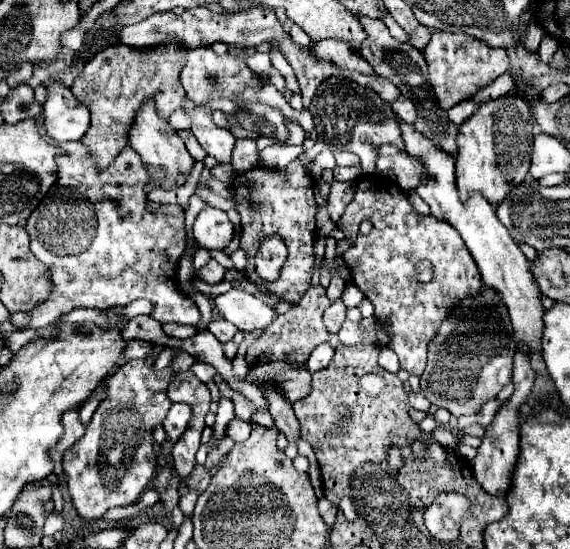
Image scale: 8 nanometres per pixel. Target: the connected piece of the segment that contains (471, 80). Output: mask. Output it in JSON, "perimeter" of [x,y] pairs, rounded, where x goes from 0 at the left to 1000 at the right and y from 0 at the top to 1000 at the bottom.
{"perimeter":[[[779,56],[758,60],[758,71],[744,89],[744,107],[751,115],[758,162],[775,199],[789,199],[825,180],[839,162],[867,151],[870,140],[884,137],[895,122],[888,89],[863,89],[849,82],[849,75],[814,67],[811,60],[779,60]]]}

